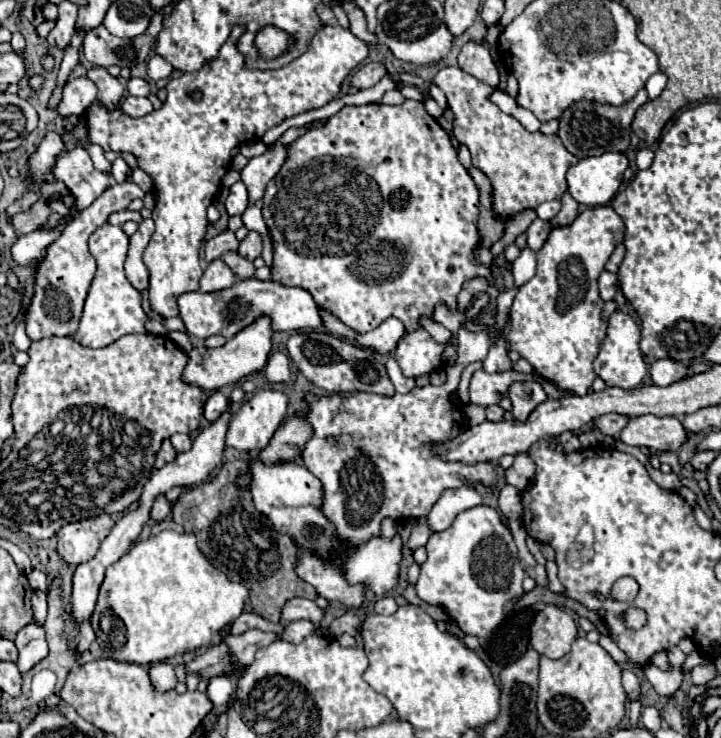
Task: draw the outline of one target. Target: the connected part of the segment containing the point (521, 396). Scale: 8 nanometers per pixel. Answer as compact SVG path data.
M512 382L508 390L508 398L512 400L512 414L516 420L526 420L530 412L544 402L548 396L540 382Z

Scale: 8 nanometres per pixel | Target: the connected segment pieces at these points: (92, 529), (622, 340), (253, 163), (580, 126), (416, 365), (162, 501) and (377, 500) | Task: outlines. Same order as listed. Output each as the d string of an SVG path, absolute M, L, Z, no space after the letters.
M110 514L66 524L56 534L58 554L68 564L84 564L92 560L100 548L100 542L110 534L114 524L116 522Z
M614 312L608 320L606 340L602 342L600 354L596 356L596 362L594 362L594 370L606 382L606 386L628 390L644 382L644 378L648 376L648 366L644 364L644 356L640 352L638 342L640 342L640 326L634 322L634 318L624 312Z
M276 146L272 150L266 150L262 156L252 158L244 170L240 172L242 182L248 188L248 198L250 198L250 206L260 202L266 190L266 184L278 174L278 170L282 168L284 160L286 160L286 146Z
M642 88L632 100L628 100L628 104L622 104L622 106L580 100L580 102L572 104L572 108L566 108L562 112L558 136L562 138L568 152L572 152L578 158L600 156L604 152L624 152L630 144L630 124L634 120L634 114L644 102L648 102L646 88Z
M420 328L416 332L404 334L394 350L394 358L404 376L418 378L422 374L430 374L442 366L442 350L444 344L432 340L432 336Z
M160 494L160 496L156 496L156 500L154 500L154 504L152 504L152 510L150 510L150 516L154 518L154 520L164 520L168 514L170 514L170 502L166 500L166 496L164 494Z
M460 328L458 332L458 340L460 340L460 346L458 346L458 360L454 362L454 366L450 368L450 374L448 374L448 380L450 384L442 384L442 386L424 386L424 388L412 388L408 394L392 394L392 396L380 396L380 394L366 394L366 392L358 392L356 396L352 398L340 398L340 396L324 396L324 398L316 398L316 396L308 396L308 400L312 402L310 406L310 422L314 426L314 436L306 442L306 448L302 452L302 460L306 464L306 468L318 476L324 484L324 504L322 504L322 512L336 524L336 532L338 532L338 538L342 542L342 550L346 550L348 546L358 546L360 542L366 542L370 540L372 536L380 536L380 522L382 518L390 516L394 518L396 522L406 522L406 518L418 518L418 516L426 516L432 506L436 504L436 500L440 498L440 494L446 490L446 488L458 488L462 484L474 484L474 482L484 482L486 486L496 486L496 480L498 480L498 474L494 470L492 464L474 464L474 466L466 466L466 464L460 464L460 462L444 462L440 460L432 448L430 448L430 442L444 442L448 438L454 438L458 436L462 430L464 430L464 424L462 422L456 422L454 416L460 416L460 414L454 414L454 404L450 406L450 394L458 388L458 382L460 382L460 374L464 370L466 364L470 362L476 362L476 360L484 360L484 356L488 354L488 348L490 348L490 340L488 340L488 334L486 332L468 332L464 328Z

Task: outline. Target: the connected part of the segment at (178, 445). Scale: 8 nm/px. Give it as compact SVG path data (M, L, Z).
M174 434L170 440L172 440L176 452L186 452L192 446L192 438L188 434Z

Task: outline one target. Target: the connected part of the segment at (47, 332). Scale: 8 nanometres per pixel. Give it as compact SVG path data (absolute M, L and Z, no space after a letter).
M134 182L114 184L106 188L82 214L72 220L64 232L46 248L44 258L38 264L36 280L34 280L34 296L30 300L30 308L26 312L26 334L30 340L40 340L46 336L72 336L78 330L78 322L82 316L82 306L96 272L94 256L88 252L90 234L100 228L108 214L126 210L134 198L142 198L144 192Z

